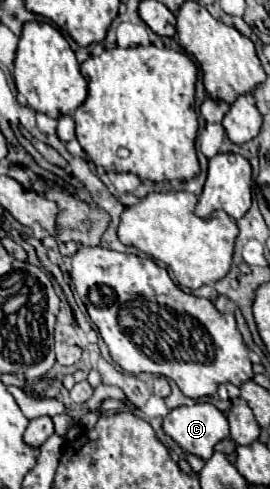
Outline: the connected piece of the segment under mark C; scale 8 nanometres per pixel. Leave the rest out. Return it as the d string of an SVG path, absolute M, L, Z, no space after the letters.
M209 402L179 406L163 420L163 430L187 452L211 458L213 446L229 436L229 424L221 410Z

